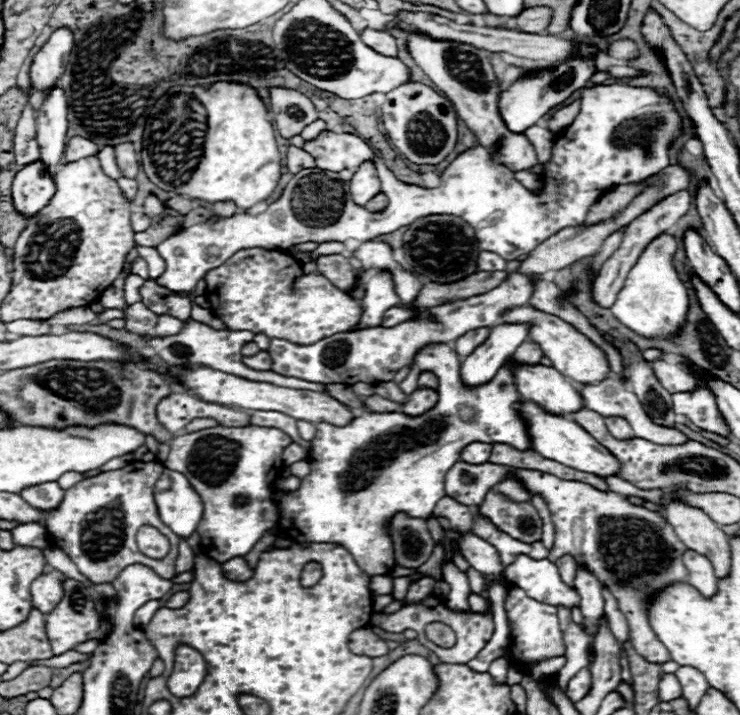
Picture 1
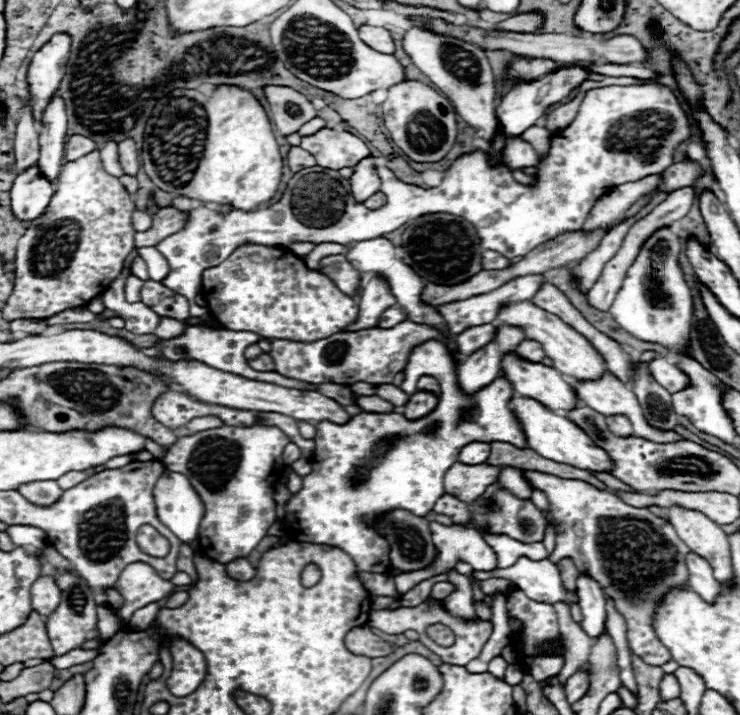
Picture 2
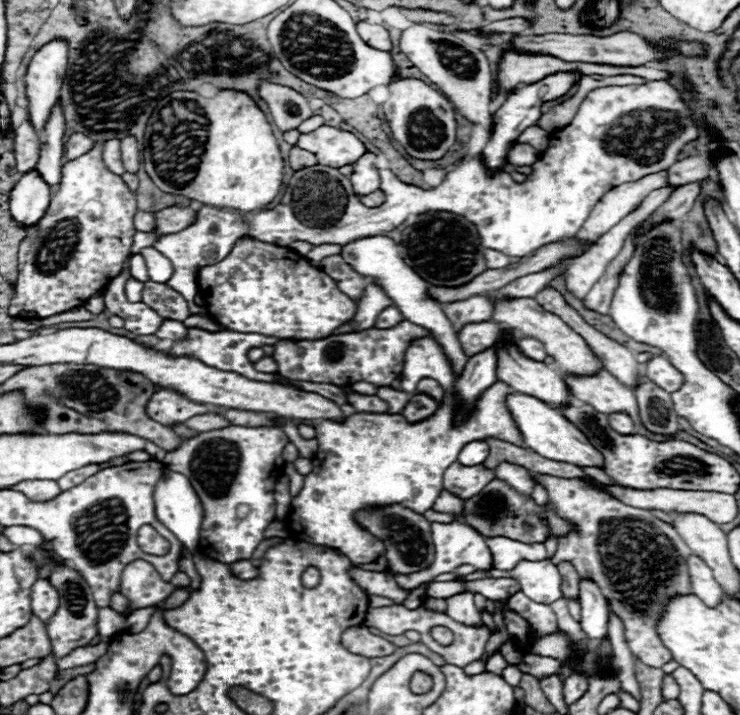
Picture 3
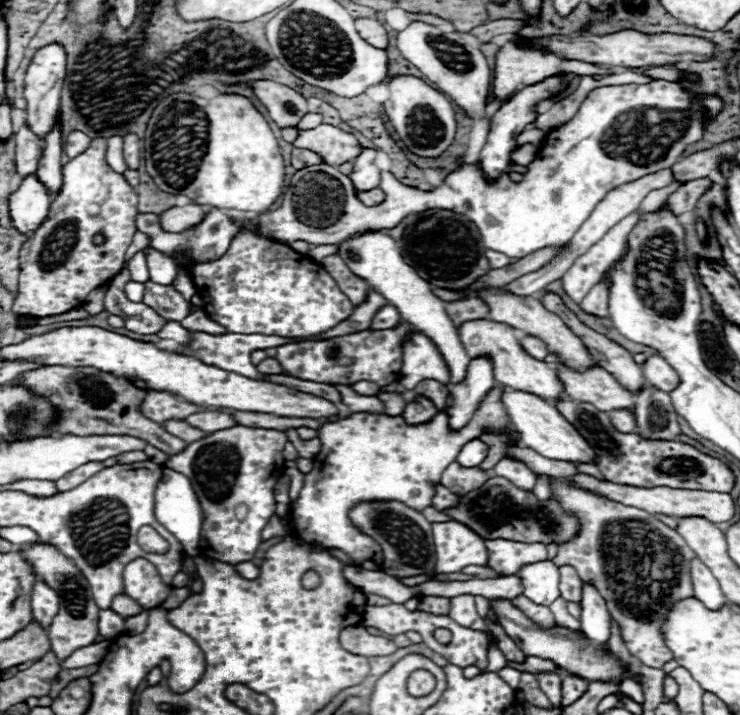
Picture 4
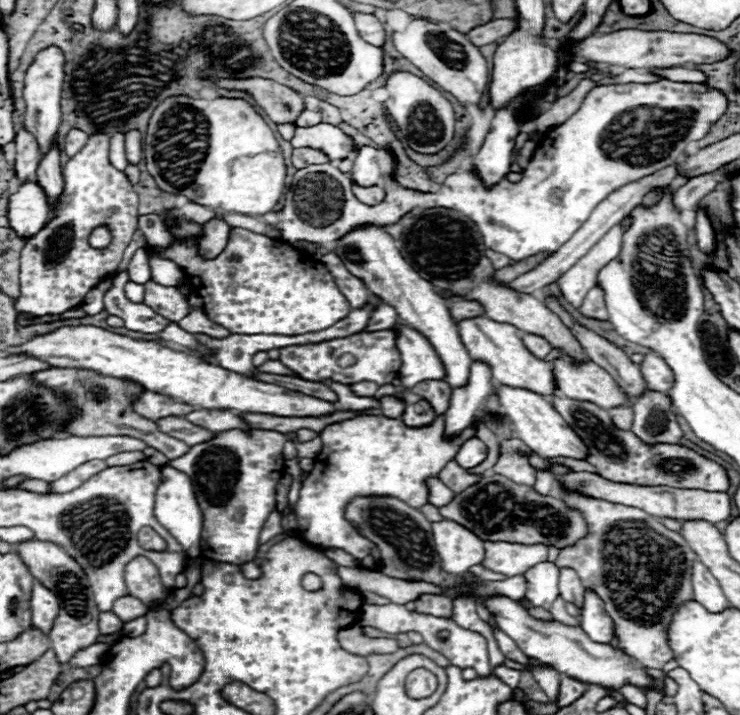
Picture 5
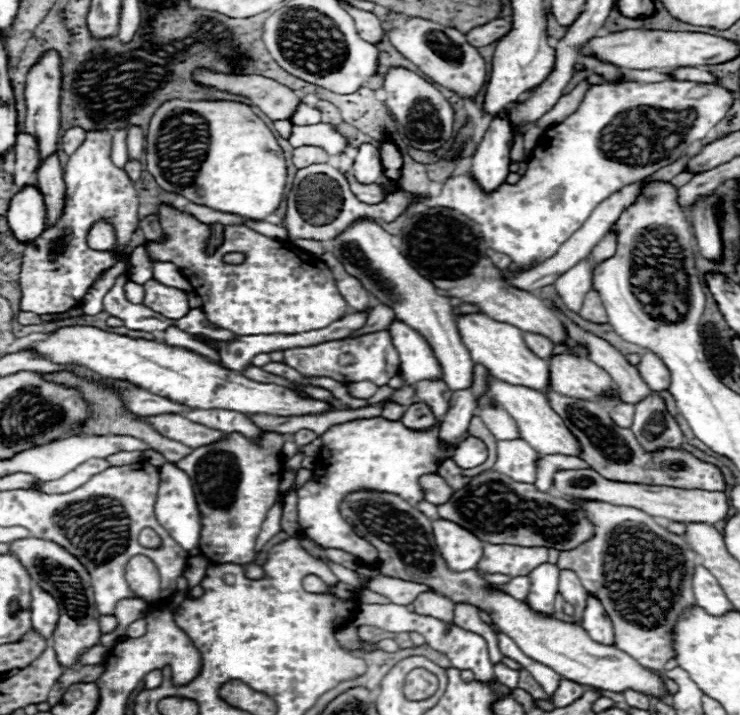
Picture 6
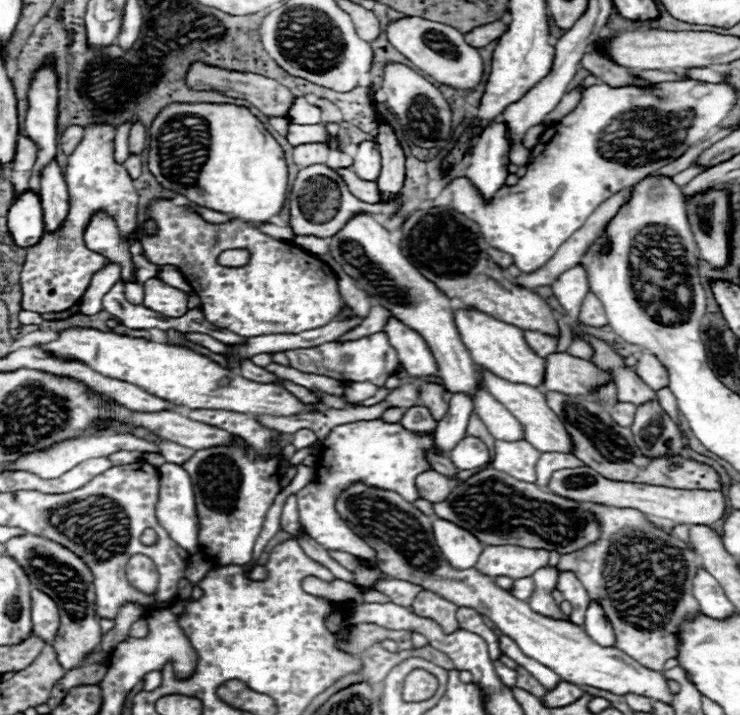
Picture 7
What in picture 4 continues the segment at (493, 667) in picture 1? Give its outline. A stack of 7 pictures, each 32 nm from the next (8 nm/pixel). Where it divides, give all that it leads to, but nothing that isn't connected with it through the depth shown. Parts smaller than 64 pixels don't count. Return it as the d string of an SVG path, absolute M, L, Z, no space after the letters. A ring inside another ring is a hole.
M492 646L488 652L488 672L500 672L504 666L506 666L504 654L496 646Z

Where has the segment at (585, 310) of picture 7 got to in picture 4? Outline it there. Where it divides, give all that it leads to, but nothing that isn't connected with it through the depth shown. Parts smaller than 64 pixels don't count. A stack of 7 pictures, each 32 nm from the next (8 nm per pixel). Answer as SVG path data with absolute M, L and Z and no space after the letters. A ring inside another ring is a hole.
M600 280L582 300L582 310L596 314L596 316L608 316L608 282Z

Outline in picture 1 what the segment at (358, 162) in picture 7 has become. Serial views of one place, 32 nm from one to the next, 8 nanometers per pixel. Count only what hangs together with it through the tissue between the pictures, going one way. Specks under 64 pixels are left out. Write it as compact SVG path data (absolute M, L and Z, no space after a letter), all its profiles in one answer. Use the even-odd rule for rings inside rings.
M366 162L358 168L354 178L350 180L350 194L352 194L352 200L358 206L366 206L366 202L370 198L380 194L380 180L378 180L376 170L374 170L372 164Z

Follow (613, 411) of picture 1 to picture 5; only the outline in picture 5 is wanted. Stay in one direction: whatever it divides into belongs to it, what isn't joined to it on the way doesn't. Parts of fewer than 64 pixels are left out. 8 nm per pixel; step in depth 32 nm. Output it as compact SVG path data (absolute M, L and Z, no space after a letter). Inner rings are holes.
M558 358L554 360L554 378L558 382L558 390L568 398L592 402L604 410L632 406L632 400L616 380L594 362L574 366L572 360Z

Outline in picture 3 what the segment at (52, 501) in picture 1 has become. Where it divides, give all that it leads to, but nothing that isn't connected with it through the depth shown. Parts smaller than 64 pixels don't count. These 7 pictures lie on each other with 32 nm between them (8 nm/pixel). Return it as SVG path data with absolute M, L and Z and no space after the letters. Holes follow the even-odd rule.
M28 480L28 482L20 482L20 484L9 489L18 490L24 496L28 496L30 500L36 500L36 502L54 500L60 494L60 488L54 480Z

